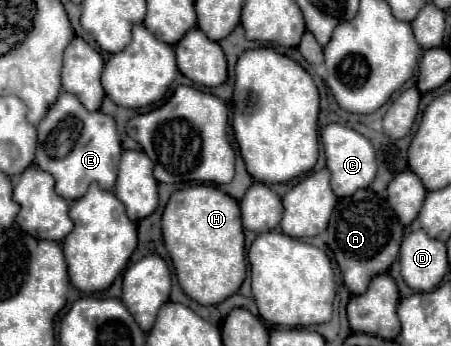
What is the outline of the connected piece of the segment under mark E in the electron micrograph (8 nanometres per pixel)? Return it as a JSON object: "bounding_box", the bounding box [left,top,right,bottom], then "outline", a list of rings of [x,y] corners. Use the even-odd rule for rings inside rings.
{"bounding_box":[35,92,123,200],"outline":[[[61,92],[37,130],[39,146],[35,164],[55,176],[55,192],[59,192],[59,196],[63,196],[65,200],[77,200],[87,192],[91,182],[99,182],[103,190],[111,190],[115,186],[119,156],[123,148],[115,128],[115,120],[111,116],[101,112],[87,112],[79,104],[79,100],[75,100],[75,96]]]}

